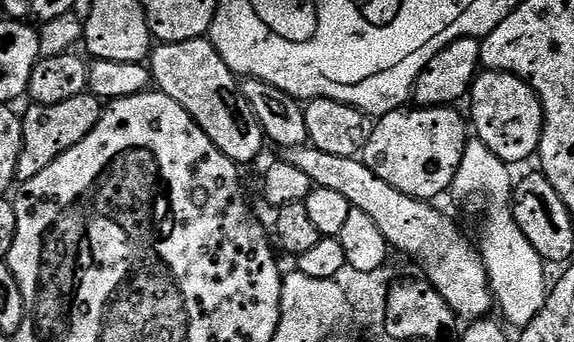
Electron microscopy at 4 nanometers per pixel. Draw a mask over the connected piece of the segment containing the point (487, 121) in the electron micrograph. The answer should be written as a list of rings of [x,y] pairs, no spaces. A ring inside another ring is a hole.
[[[484,69],[477,74],[476,80],[472,82],[471,99],[472,119],[470,115],[470,123],[474,128],[475,138],[481,139],[486,145],[490,145],[490,149],[494,149],[494,153],[498,153],[498,157],[503,163],[517,165],[516,163],[530,158],[531,155],[533,158],[539,152],[542,140],[546,135],[544,129],[544,106],[540,104],[540,98],[533,93],[532,88],[527,83],[521,81],[516,75],[511,75],[505,71]]]

